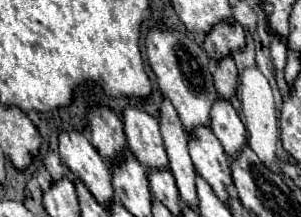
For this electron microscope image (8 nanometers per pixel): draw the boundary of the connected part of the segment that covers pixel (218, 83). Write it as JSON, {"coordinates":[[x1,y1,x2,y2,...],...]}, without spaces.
{"coordinates":[[221,59,221,63,217,63,213,67,213,81,215,81,215,89,217,95,223,99,231,99,235,95,237,89,237,65,235,61,229,59]]}

